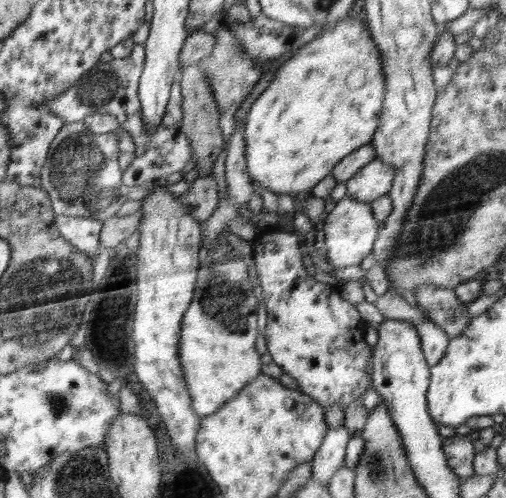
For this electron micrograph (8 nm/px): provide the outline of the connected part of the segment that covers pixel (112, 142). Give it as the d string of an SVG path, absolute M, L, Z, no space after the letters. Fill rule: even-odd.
M83 120L62 125L60 131L51 142L42 172L40 172L40 186L47 192L51 200L52 212L56 215L66 215L73 218L90 218L110 206L110 204L124 198L128 200L129 189L122 183L122 169L118 164L120 146L118 146L117 131L106 134L88 132Z

